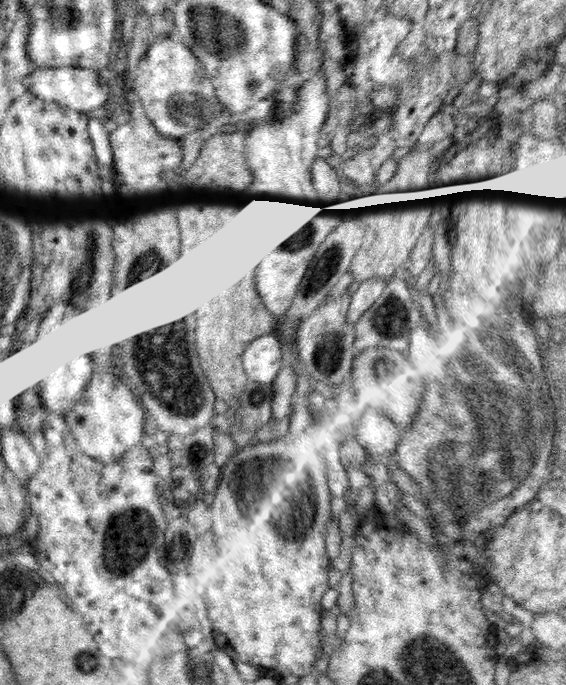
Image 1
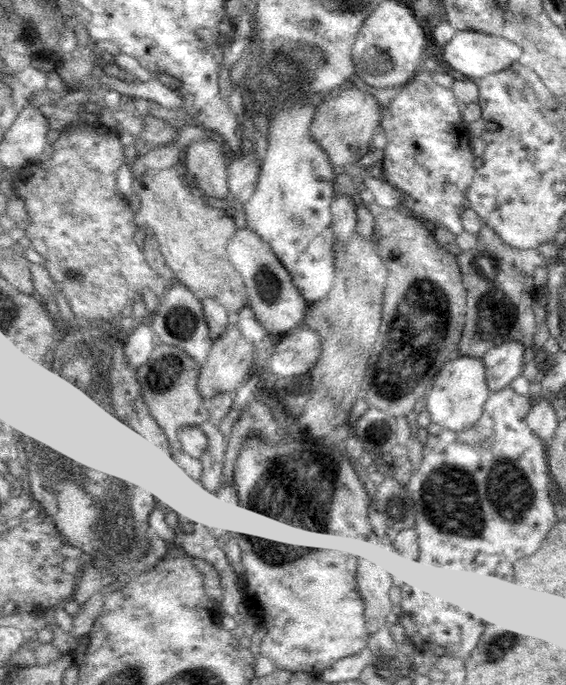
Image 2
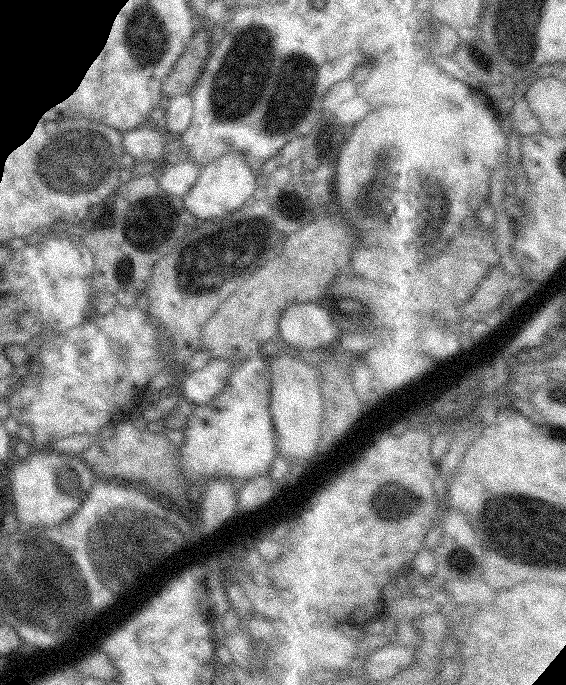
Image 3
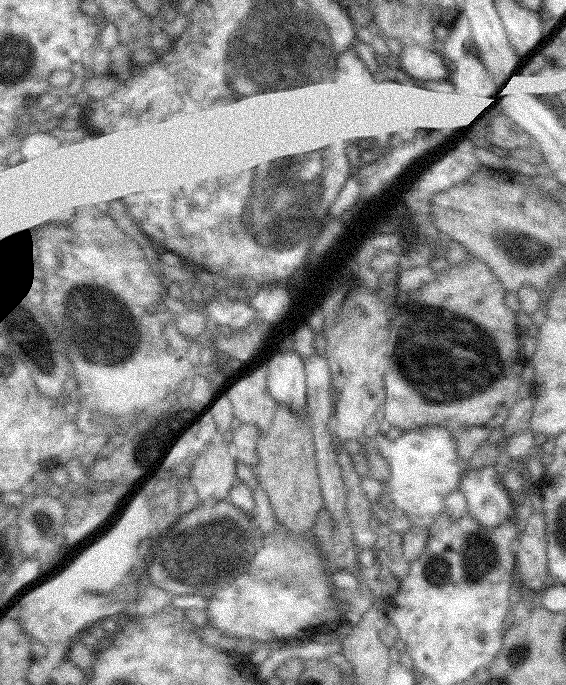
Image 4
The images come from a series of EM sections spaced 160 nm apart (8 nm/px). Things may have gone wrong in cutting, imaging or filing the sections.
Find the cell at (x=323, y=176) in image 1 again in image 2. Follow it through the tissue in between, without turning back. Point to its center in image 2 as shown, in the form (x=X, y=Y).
(x=242, y=173)

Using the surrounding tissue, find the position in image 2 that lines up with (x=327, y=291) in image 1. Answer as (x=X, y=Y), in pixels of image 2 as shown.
(x=253, y=289)

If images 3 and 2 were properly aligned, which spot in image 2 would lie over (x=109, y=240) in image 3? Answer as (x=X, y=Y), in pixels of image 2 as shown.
(x=510, y=275)

